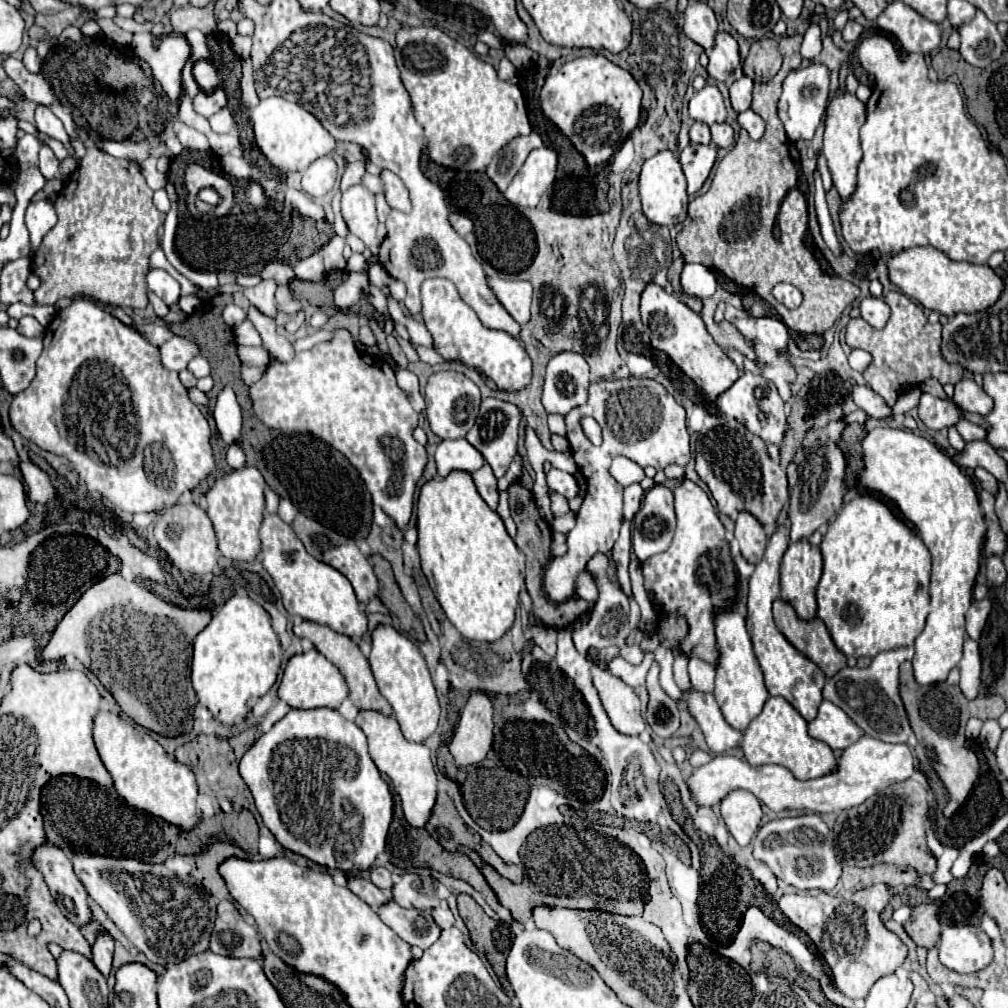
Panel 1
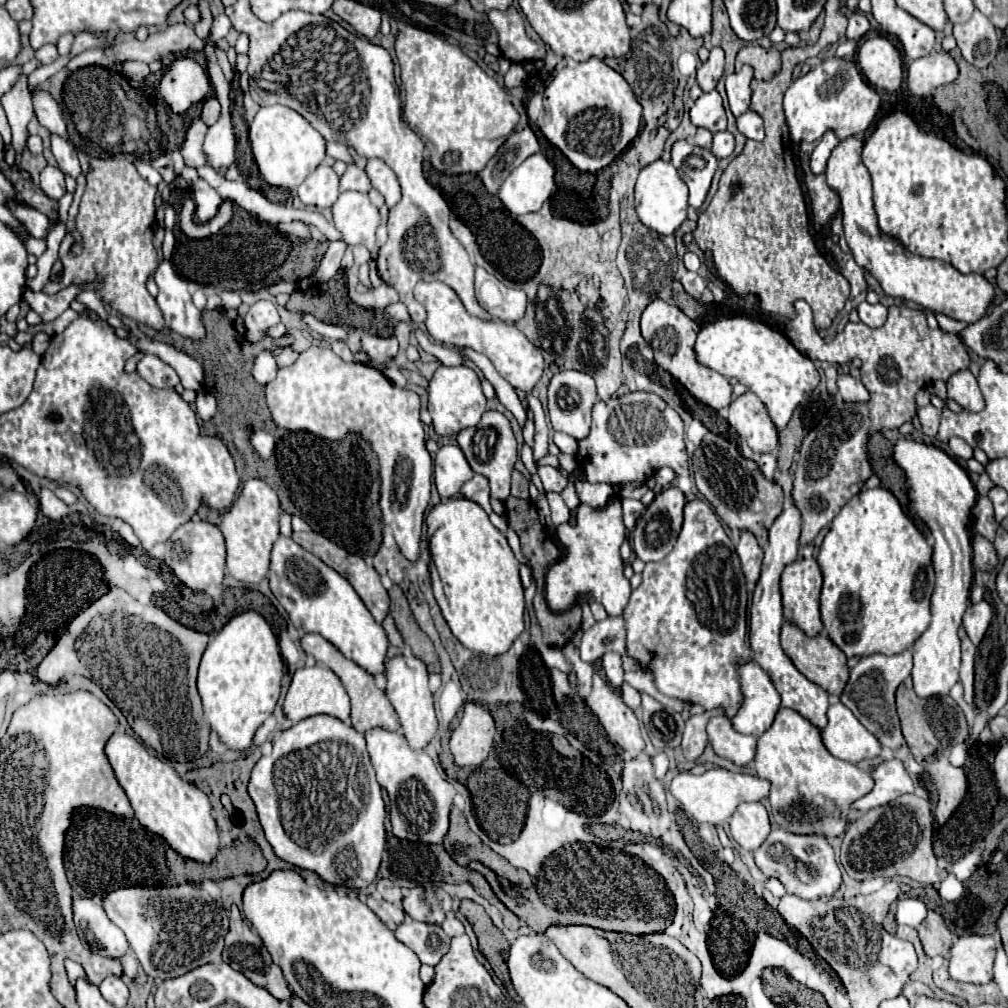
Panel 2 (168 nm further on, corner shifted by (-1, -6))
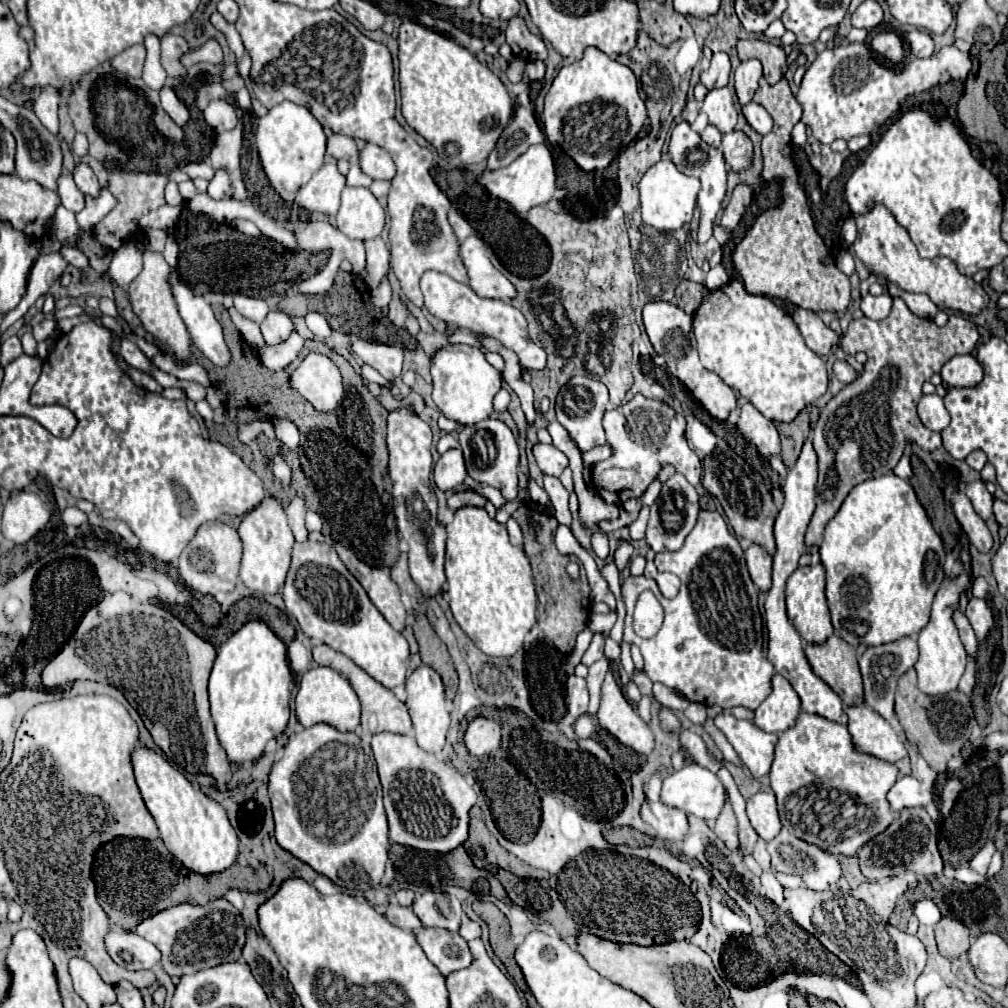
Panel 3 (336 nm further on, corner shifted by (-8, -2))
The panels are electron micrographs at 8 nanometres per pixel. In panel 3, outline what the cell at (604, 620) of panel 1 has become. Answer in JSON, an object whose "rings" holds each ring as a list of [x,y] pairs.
{"rings":[[[596,632],[594,638],[592,638],[592,642],[590,642],[590,646],[588,646],[588,650],[586,650],[584,656],[582,656],[582,664],[590,666],[590,664],[594,664],[596,660],[604,658],[604,642],[606,642],[606,636],[604,636],[602,632]]]}

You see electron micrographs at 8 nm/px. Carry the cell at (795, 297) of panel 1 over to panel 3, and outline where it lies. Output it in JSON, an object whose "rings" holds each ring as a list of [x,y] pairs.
{"rings":[[[894,298],[892,312],[884,320],[878,320],[878,322],[870,320],[870,318],[852,320],[844,334],[836,334],[834,330],[824,326],[821,318],[818,318],[818,314],[812,312],[812,310],[794,308],[790,312],[790,316],[794,318],[806,346],[812,352],[816,352],[818,356],[830,354],[830,348],[834,348],[834,344],[842,346],[844,354],[848,354],[848,356],[854,356],[856,352],[866,352],[868,354],[868,360],[864,364],[864,372],[860,374],[860,378],[852,386],[848,386],[850,396],[834,396],[822,408],[818,424],[812,432],[812,444],[814,444],[816,454],[818,454],[818,484],[816,484],[816,512],[814,512],[814,516],[810,520],[810,526],[808,526],[808,532],[806,532],[806,546],[810,548],[810,546],[816,546],[816,544],[822,542],[822,534],[824,534],[826,524],[840,510],[844,498],[848,496],[848,492],[856,484],[860,484],[868,478],[884,476],[890,470],[894,470],[894,466],[902,458],[906,440],[916,442],[924,450],[934,450],[942,444],[940,434],[928,430],[918,418],[916,406],[922,398],[922,384],[926,380],[930,380],[935,373],[940,373],[942,366],[952,356],[972,354],[972,348],[976,348],[980,334],[978,334],[976,324],[972,324],[970,320],[966,320],[962,316],[950,316],[948,324],[944,328],[938,328],[932,320],[914,316],[902,298]]]}

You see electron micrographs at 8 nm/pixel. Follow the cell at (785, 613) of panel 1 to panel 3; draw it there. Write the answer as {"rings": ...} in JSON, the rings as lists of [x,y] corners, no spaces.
{"rings":[[[832,634],[822,644],[806,644],[806,658],[816,676],[820,676],[844,704],[862,704],[862,678],[856,648]]]}

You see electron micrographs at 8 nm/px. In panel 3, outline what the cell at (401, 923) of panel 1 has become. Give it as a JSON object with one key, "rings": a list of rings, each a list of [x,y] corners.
{"rings":[[[420,928],[416,940],[422,946],[428,960],[448,976],[454,970],[466,968],[472,962],[468,942],[458,932],[448,932],[446,928]]]}

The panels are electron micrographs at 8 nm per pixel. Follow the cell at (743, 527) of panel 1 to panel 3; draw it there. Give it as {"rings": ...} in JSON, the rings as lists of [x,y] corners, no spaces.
{"rings":[[[752,544],[746,550],[746,564],[748,564],[748,572],[754,584],[758,586],[758,590],[768,592],[768,588],[772,586],[772,580],[770,580],[772,556],[764,548],[760,548],[760,544]]]}

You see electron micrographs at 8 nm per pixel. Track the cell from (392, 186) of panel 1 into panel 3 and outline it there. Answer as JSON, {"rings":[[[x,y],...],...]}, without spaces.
{"rings":[[[366,144],[366,148],[360,152],[360,168],[374,180],[392,180],[392,176],[396,176],[392,156],[376,144]]]}

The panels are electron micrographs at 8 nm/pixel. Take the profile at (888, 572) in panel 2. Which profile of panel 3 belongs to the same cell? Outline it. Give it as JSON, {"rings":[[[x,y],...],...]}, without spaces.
{"rings":[[[886,474],[854,486],[838,514],[828,522],[819,554],[826,568],[826,598],[832,626],[850,646],[896,642],[904,636],[916,636],[920,628],[928,624],[934,594],[944,580],[946,554],[940,536],[934,532],[922,504],[906,480]]]}

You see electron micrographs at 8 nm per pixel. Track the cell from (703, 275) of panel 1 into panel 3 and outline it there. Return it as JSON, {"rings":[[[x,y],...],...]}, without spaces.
{"rings":[[[680,122],[676,124],[676,128],[672,130],[672,138],[670,138],[670,156],[676,164],[676,168],[682,174],[694,176],[702,182],[702,188],[698,192],[698,208],[700,208],[700,230],[698,230],[698,244],[704,244],[710,236],[712,236],[712,220],[724,200],[726,194],[726,162],[724,156],[718,148],[712,148],[710,144],[702,142],[702,138],[688,126],[688,122]]]}

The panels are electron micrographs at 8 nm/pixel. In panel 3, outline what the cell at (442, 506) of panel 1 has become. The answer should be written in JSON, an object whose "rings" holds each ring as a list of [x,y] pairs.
{"rings":[[[458,508],[454,520],[446,524],[445,575],[450,598],[450,610],[468,634],[468,638],[488,656],[514,656],[524,644],[524,636],[536,624],[536,592],[530,562],[526,554],[510,544],[506,526],[498,524],[488,516],[484,508]]]}

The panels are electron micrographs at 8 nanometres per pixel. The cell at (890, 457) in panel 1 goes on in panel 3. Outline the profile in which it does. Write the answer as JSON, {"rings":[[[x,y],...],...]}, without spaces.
{"rings":[[[964,568],[960,576],[946,576],[944,578],[944,582],[942,582],[942,586],[940,586],[936,598],[934,598],[934,604],[932,604],[930,624],[918,636],[920,658],[914,664],[914,668],[918,672],[918,688],[924,694],[938,696],[938,694],[948,694],[948,692],[956,690],[958,680],[962,678],[962,674],[966,670],[966,650],[960,642],[960,636],[956,632],[956,624],[954,624],[952,616],[954,616],[954,610],[960,604],[960,596],[970,586],[970,580],[972,580],[972,576],[970,576],[968,568]]]}

